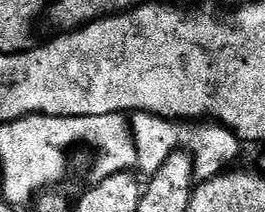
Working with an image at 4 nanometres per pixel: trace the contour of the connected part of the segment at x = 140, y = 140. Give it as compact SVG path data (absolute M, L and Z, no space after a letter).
M136 112L130 120L130 127L136 147L136 170L147 179L152 178L174 152L185 150L193 159L194 178L205 182L230 168L243 147L242 140L232 130L218 123L163 119L158 115Z

